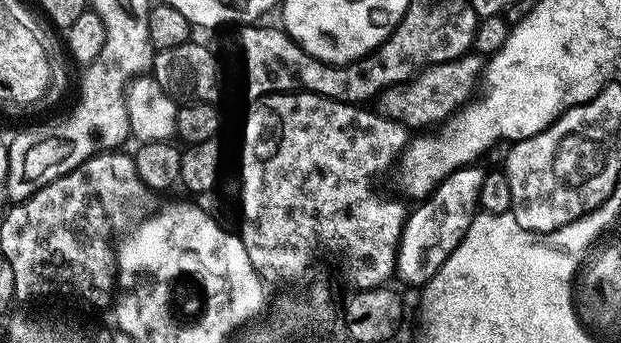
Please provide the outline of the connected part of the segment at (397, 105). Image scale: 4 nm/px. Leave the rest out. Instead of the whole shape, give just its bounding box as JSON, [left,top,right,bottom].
[375,53,486,129]

